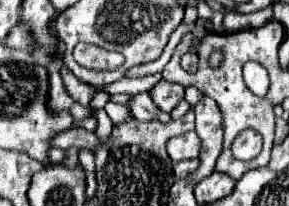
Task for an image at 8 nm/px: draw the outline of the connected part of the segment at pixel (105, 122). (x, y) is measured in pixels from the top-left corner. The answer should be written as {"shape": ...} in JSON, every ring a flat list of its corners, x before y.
{"shape":[[104,109,94,110,93,116,97,119,98,122,98,126,95,133,103,141,112,132,113,123]]}

